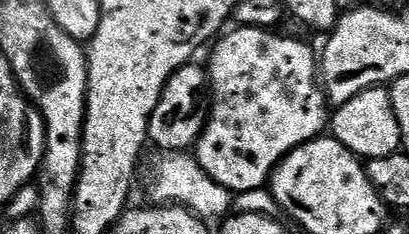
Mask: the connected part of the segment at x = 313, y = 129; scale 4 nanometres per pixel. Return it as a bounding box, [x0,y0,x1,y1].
[192,26,328,193]

